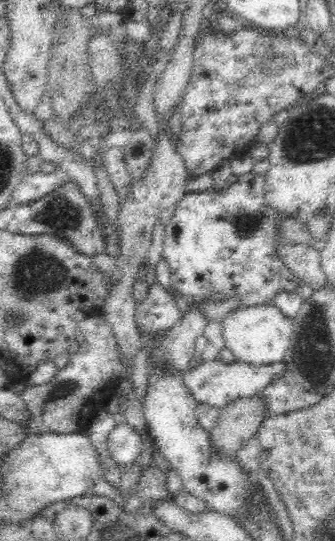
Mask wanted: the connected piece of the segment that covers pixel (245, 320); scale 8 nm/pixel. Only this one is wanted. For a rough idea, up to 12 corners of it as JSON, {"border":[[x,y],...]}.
{"border":[[271,303],[238,307],[220,324],[238,362],[281,362],[292,321]]}

